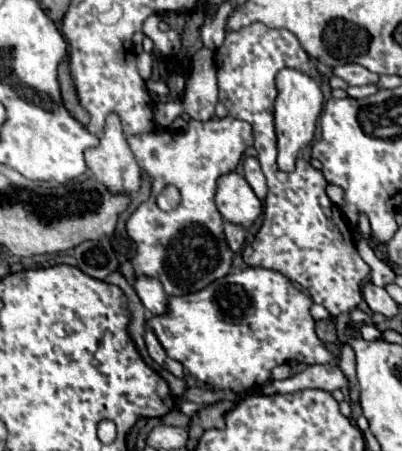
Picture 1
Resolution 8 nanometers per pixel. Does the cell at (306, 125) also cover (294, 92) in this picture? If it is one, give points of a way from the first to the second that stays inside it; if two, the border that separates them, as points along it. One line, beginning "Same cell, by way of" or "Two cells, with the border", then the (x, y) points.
Same cell, by way of (308, 123), (298, 108)

